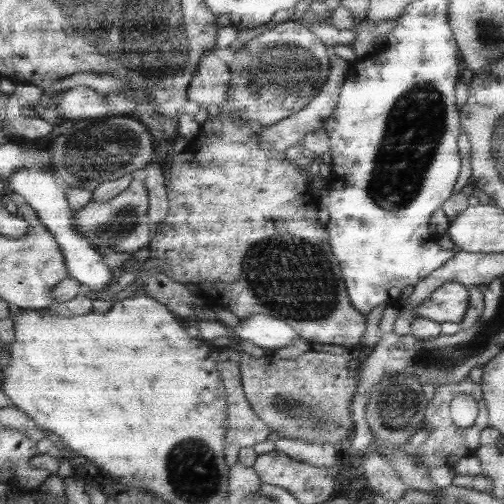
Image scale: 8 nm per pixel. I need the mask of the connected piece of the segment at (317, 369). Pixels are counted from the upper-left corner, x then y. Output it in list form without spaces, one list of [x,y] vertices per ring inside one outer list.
[[[303,350],[303,354],[297,358],[279,358],[273,352],[265,352],[263,358],[255,358],[255,354],[239,352],[241,386],[251,410],[267,424],[269,432],[275,432],[279,438],[333,444],[341,452],[345,450],[351,434],[351,426],[353,426],[351,398],[355,396],[355,390],[357,390],[355,372],[347,370],[349,360],[351,360],[351,354],[347,350],[345,354],[339,354],[339,356]]]

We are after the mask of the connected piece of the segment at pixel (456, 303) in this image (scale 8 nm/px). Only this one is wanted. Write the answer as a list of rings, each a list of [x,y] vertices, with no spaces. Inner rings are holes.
[[[447,282],[429,294],[419,306],[413,308],[415,318],[427,318],[431,322],[457,322],[461,324],[469,304],[467,288],[457,282]]]

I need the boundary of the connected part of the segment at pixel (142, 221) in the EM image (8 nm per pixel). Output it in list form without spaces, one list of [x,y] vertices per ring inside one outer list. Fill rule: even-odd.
[[[139,170],[127,192],[109,202],[89,202],[87,208],[75,214],[77,232],[87,238],[105,256],[111,252],[135,254],[139,248],[153,242],[155,230],[151,224],[151,194],[147,192],[147,170]]]

